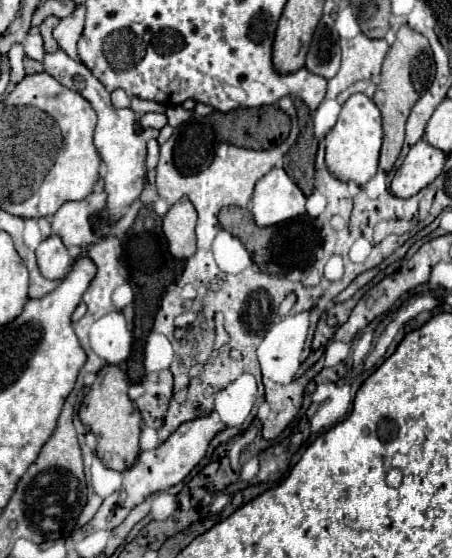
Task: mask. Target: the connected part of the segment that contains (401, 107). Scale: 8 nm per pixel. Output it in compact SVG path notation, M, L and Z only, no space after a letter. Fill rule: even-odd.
M402 26L396 32L396 42L390 46L384 64L382 64L382 76L380 84L374 94L374 104L382 112L382 122L384 122L384 142L382 142L382 152L380 152L380 168L384 172L390 172L404 142L404 124L408 120L408 114L416 100L424 94L424 90L432 84L436 72L436 64L432 58L432 50L428 44L428 38L422 36L420 32L414 32L410 26ZM412 62L414 62L414 80L412 80Z

